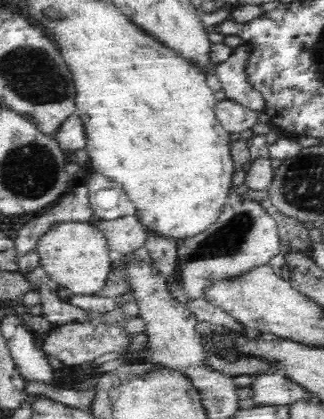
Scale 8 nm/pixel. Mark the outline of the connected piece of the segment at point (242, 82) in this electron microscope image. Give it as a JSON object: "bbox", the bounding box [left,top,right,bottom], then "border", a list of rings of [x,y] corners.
{"bbox":[209,43,266,113],"border":[[[245,43],[233,48],[229,57],[223,63],[216,64],[209,73],[215,75],[217,81],[221,81],[227,100],[236,101],[251,111],[262,113],[266,106],[264,97],[244,77],[244,61],[249,52],[250,48]]]}

